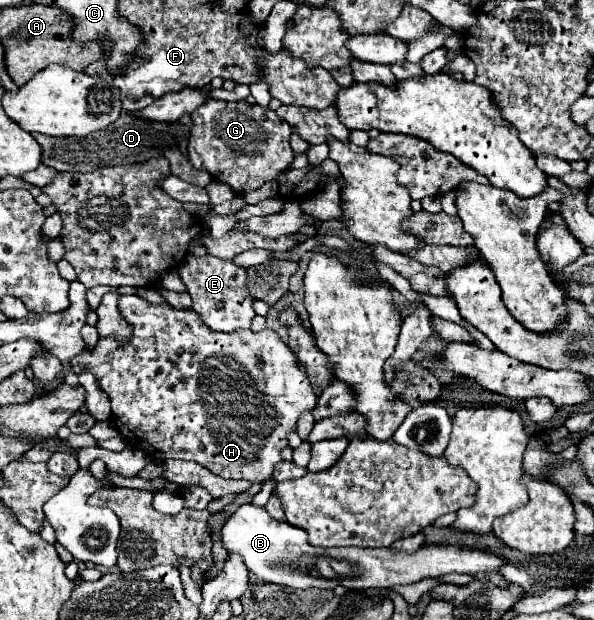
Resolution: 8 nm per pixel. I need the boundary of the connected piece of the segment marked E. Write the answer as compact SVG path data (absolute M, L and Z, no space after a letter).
M187 255L179 267L179 275L193 299L191 307L203 317L203 321L211 329L231 333L241 327L251 327L255 311L253 311L253 297L247 291L247 271L243 267L237 267L231 261L213 255L205 257Z

